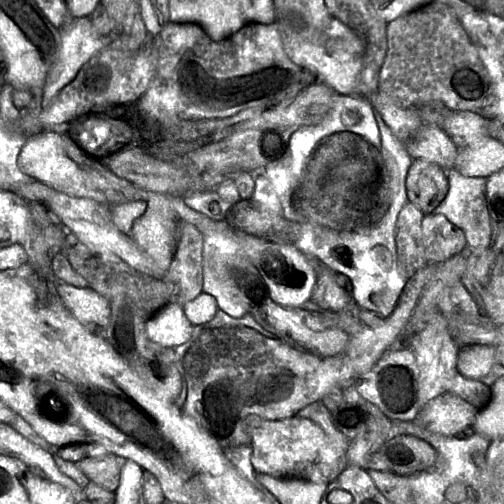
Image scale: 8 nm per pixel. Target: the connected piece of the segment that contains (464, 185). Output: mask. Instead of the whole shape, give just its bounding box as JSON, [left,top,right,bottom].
[433,169,493,249]

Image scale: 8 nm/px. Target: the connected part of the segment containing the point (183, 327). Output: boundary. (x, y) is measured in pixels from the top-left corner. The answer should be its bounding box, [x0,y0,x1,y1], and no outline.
[146,303,192,348]

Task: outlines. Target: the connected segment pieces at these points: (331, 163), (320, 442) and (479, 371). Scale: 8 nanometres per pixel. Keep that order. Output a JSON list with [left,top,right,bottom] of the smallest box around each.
[[292,132,384,232],[251,415,347,483],[457,344,498,380]]

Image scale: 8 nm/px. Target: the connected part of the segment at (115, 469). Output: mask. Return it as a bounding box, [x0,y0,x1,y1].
[76,452,126,492]

